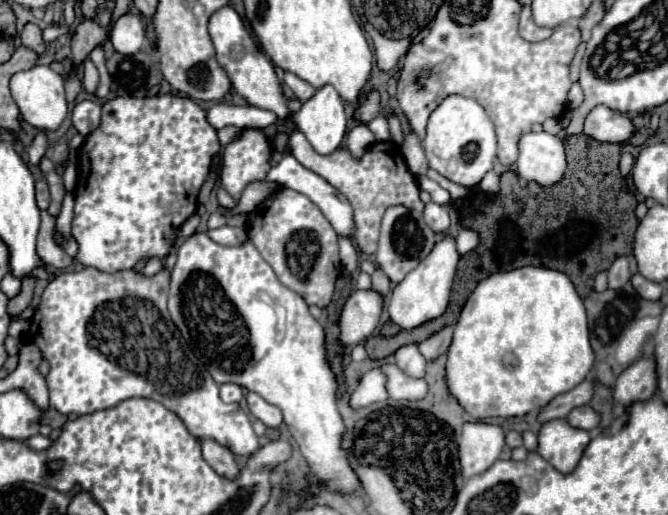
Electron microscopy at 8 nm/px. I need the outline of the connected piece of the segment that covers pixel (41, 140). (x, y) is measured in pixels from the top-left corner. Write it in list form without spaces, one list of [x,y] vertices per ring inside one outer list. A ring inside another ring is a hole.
[[[37,133],[37,137],[33,139],[33,143],[31,143],[29,151],[27,151],[29,165],[39,165],[45,151],[47,151],[47,137],[45,137],[45,133]]]

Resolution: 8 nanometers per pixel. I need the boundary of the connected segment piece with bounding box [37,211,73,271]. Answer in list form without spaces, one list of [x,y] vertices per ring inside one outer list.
[[[41,211],[41,231],[37,237],[37,253],[47,267],[65,271],[73,263],[73,259],[55,243],[53,231],[55,231],[55,217],[49,215],[47,211]]]

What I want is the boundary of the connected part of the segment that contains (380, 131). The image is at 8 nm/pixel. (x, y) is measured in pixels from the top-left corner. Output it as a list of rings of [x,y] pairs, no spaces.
[[[377,115],[371,123],[367,123],[369,129],[373,131],[377,141],[387,141],[389,139],[389,125],[387,125],[387,115]]]

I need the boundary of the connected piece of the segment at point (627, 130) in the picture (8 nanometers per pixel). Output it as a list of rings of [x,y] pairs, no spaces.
[[[597,105],[587,117],[585,117],[585,135],[597,139],[597,141],[611,141],[611,143],[623,143],[633,133],[635,127],[629,117],[621,115],[619,111],[611,111],[609,107]]]

